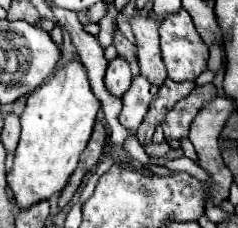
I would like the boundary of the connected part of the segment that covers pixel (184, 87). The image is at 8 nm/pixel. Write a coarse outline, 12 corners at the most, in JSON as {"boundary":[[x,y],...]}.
{"boundary":[[165,78],[137,130],[149,144],[165,114],[195,90],[195,82]]}

